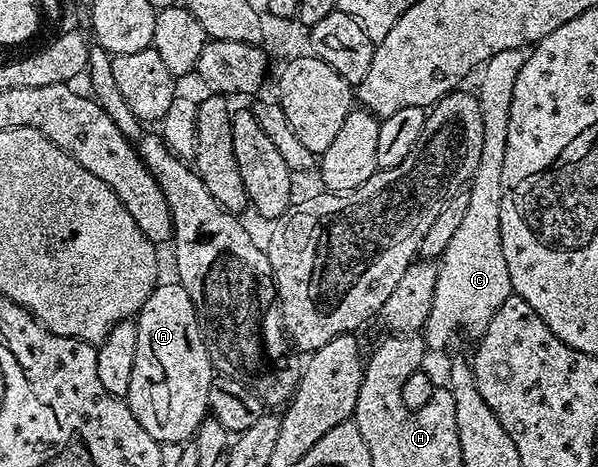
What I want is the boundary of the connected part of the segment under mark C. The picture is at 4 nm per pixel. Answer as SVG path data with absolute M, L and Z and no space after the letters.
M504 48L483 62L477 75L476 93L480 120L484 122L484 144L480 147L480 164L476 164L468 183L468 210L464 212L464 220L460 220L456 234L437 263L436 288L424 327L426 345L431 351L444 349L457 330L485 330L496 308L500 308L512 292L500 236L500 196L512 88L516 86L516 76L525 64L526 56L525 49Z

